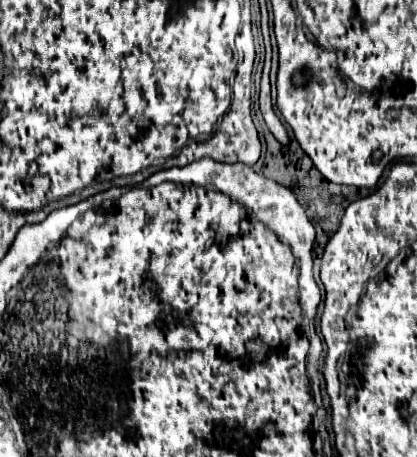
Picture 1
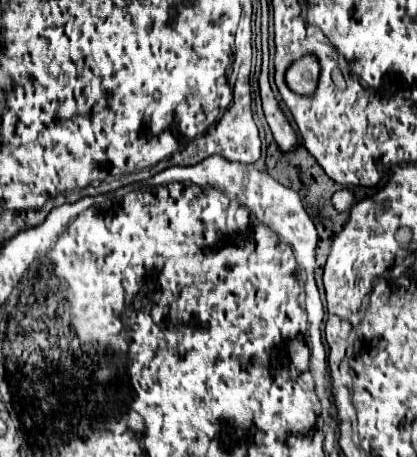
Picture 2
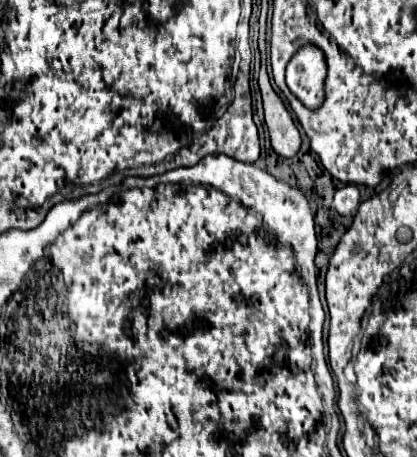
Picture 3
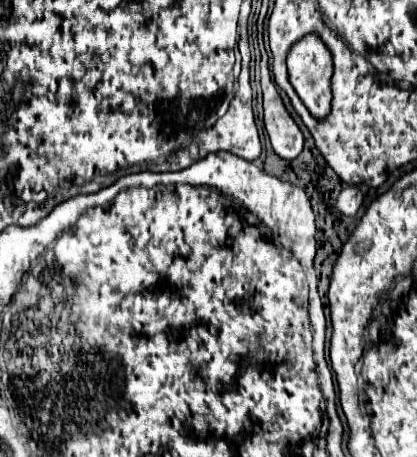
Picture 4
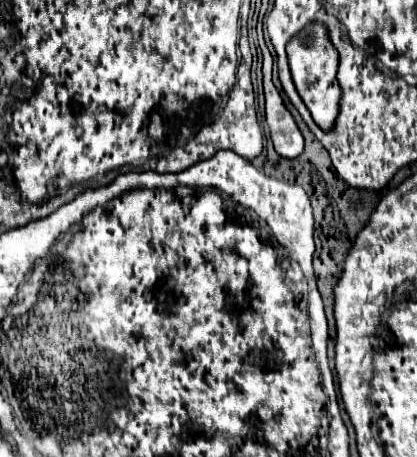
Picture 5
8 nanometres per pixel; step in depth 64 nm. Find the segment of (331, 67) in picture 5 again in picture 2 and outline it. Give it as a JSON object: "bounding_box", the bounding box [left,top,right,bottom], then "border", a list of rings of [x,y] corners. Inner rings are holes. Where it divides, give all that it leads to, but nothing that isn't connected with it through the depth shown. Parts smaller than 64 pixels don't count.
{"bounding_box":[286,54,320,96],"border":[[[312,54],[292,62],[292,66],[286,72],[288,88],[300,96],[310,96],[312,92],[316,92],[318,78],[320,78],[320,62]]]}

